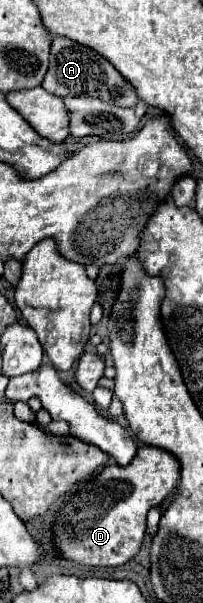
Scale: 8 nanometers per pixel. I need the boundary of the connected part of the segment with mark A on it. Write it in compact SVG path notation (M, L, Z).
M53 37L49 69L41 87L59 97L87 95L87 97L103 99L105 103L115 103L119 107L133 107L139 101L135 87L105 57L101 57L97 51L85 45L79 45L67 37Z

